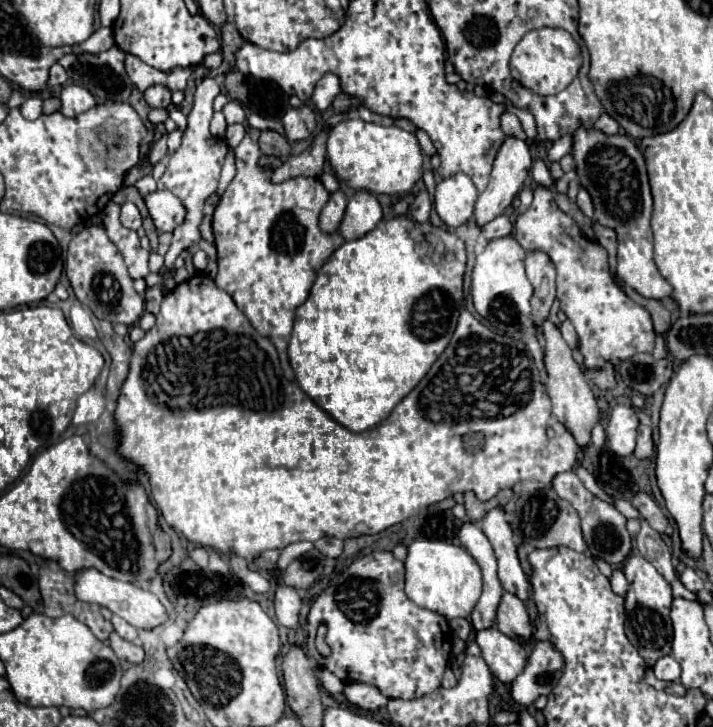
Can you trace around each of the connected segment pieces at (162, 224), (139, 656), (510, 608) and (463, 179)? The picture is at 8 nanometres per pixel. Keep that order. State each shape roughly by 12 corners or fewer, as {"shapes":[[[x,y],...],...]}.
{"shapes":[[[167,190],[143,200],[159,232],[185,218],[183,204]],[[111,632],[109,644],[121,660],[141,664],[145,658],[139,644]],[[505,592],[497,624],[513,640],[529,640],[533,630],[525,604]],[[465,174],[437,184],[435,210],[451,228],[473,218],[477,188]]]}

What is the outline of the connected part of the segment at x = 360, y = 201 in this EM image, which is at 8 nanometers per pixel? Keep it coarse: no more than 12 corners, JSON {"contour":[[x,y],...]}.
{"contour":[[359,190],[339,226],[345,240],[361,238],[383,214],[377,198]]}

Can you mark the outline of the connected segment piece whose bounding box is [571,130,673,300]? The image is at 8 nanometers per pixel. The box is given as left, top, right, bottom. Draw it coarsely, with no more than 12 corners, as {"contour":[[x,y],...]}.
{"contour":[[573,134],[595,220],[617,232],[617,276],[643,298],[653,262],[645,160],[625,134]]}

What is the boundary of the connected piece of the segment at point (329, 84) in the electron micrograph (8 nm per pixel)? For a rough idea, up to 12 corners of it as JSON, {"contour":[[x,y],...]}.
{"contour":[[325,74],[313,92],[313,104],[325,112],[341,92],[339,78]]}

